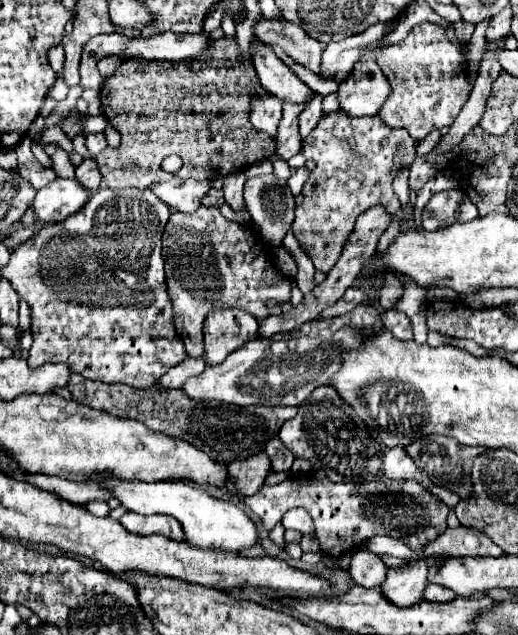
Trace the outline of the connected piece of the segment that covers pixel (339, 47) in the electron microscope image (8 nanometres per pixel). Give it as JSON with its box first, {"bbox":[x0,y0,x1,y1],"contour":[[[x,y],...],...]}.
{"bbox":[321,21,393,79],"contour":[[[385,21],[385,23],[375,23],[373,27],[369,27],[363,33],[357,33],[353,37],[347,37],[339,43],[329,43],[323,51],[323,61],[321,61],[321,69],[323,69],[323,77],[335,77],[335,79],[345,79],[349,69],[353,67],[353,61],[357,61],[357,57],[361,55],[361,51],[373,43],[377,43],[379,39],[383,39],[387,35],[387,31],[391,29],[393,21]]]}

